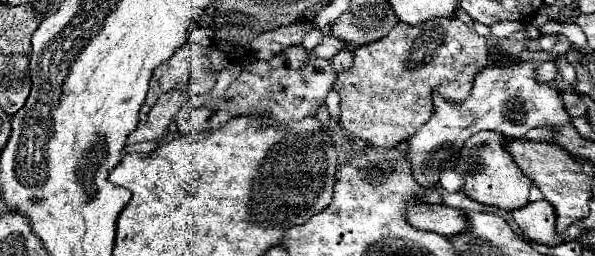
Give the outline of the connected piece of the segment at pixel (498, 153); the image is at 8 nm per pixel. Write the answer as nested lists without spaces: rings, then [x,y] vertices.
[[[479,131],[473,137],[469,137],[461,149],[455,171],[459,175],[463,175],[465,183],[463,183],[461,191],[469,199],[511,213],[513,209],[521,209],[529,203],[531,179],[525,177],[523,171],[511,159],[511,155],[505,153],[501,139],[503,139],[503,135],[495,133],[495,131]]]

